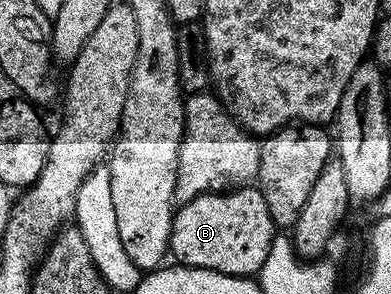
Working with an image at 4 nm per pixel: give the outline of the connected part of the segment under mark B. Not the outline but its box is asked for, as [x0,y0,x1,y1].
[168,188,274,277]

